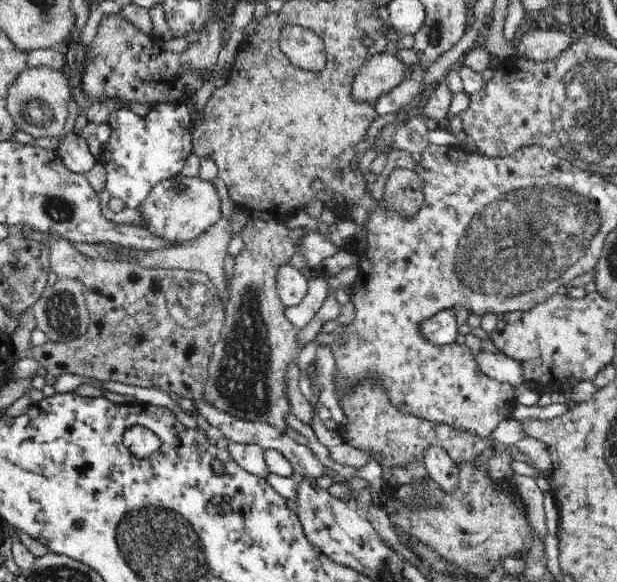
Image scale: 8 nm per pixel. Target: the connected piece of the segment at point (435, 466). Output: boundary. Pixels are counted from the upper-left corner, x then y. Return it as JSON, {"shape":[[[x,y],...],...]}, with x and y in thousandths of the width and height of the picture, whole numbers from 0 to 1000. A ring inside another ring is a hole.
{"shape":[[[699,766],[687,775],[687,799],[721,849],[739,849],[746,837],[746,806],[729,782],[713,768]]]}

